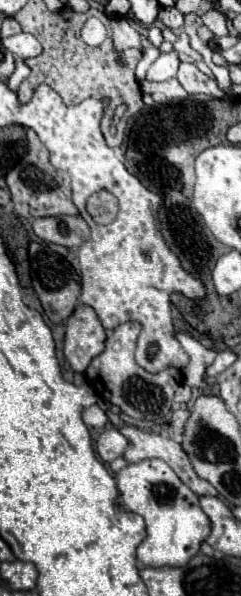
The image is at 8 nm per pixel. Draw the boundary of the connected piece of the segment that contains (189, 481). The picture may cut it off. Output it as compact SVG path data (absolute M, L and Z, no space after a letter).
M124 426L120 428L120 432L128 438L128 450L124 452L124 460L126 462L140 462L140 460L148 460L148 458L160 458L164 460L174 472L176 476L198 496L216 496L216 488L212 484L208 484L206 480L200 480L196 476L196 472L190 468L190 460L188 456L182 452L180 444L154 434L154 432L144 432L132 426Z

